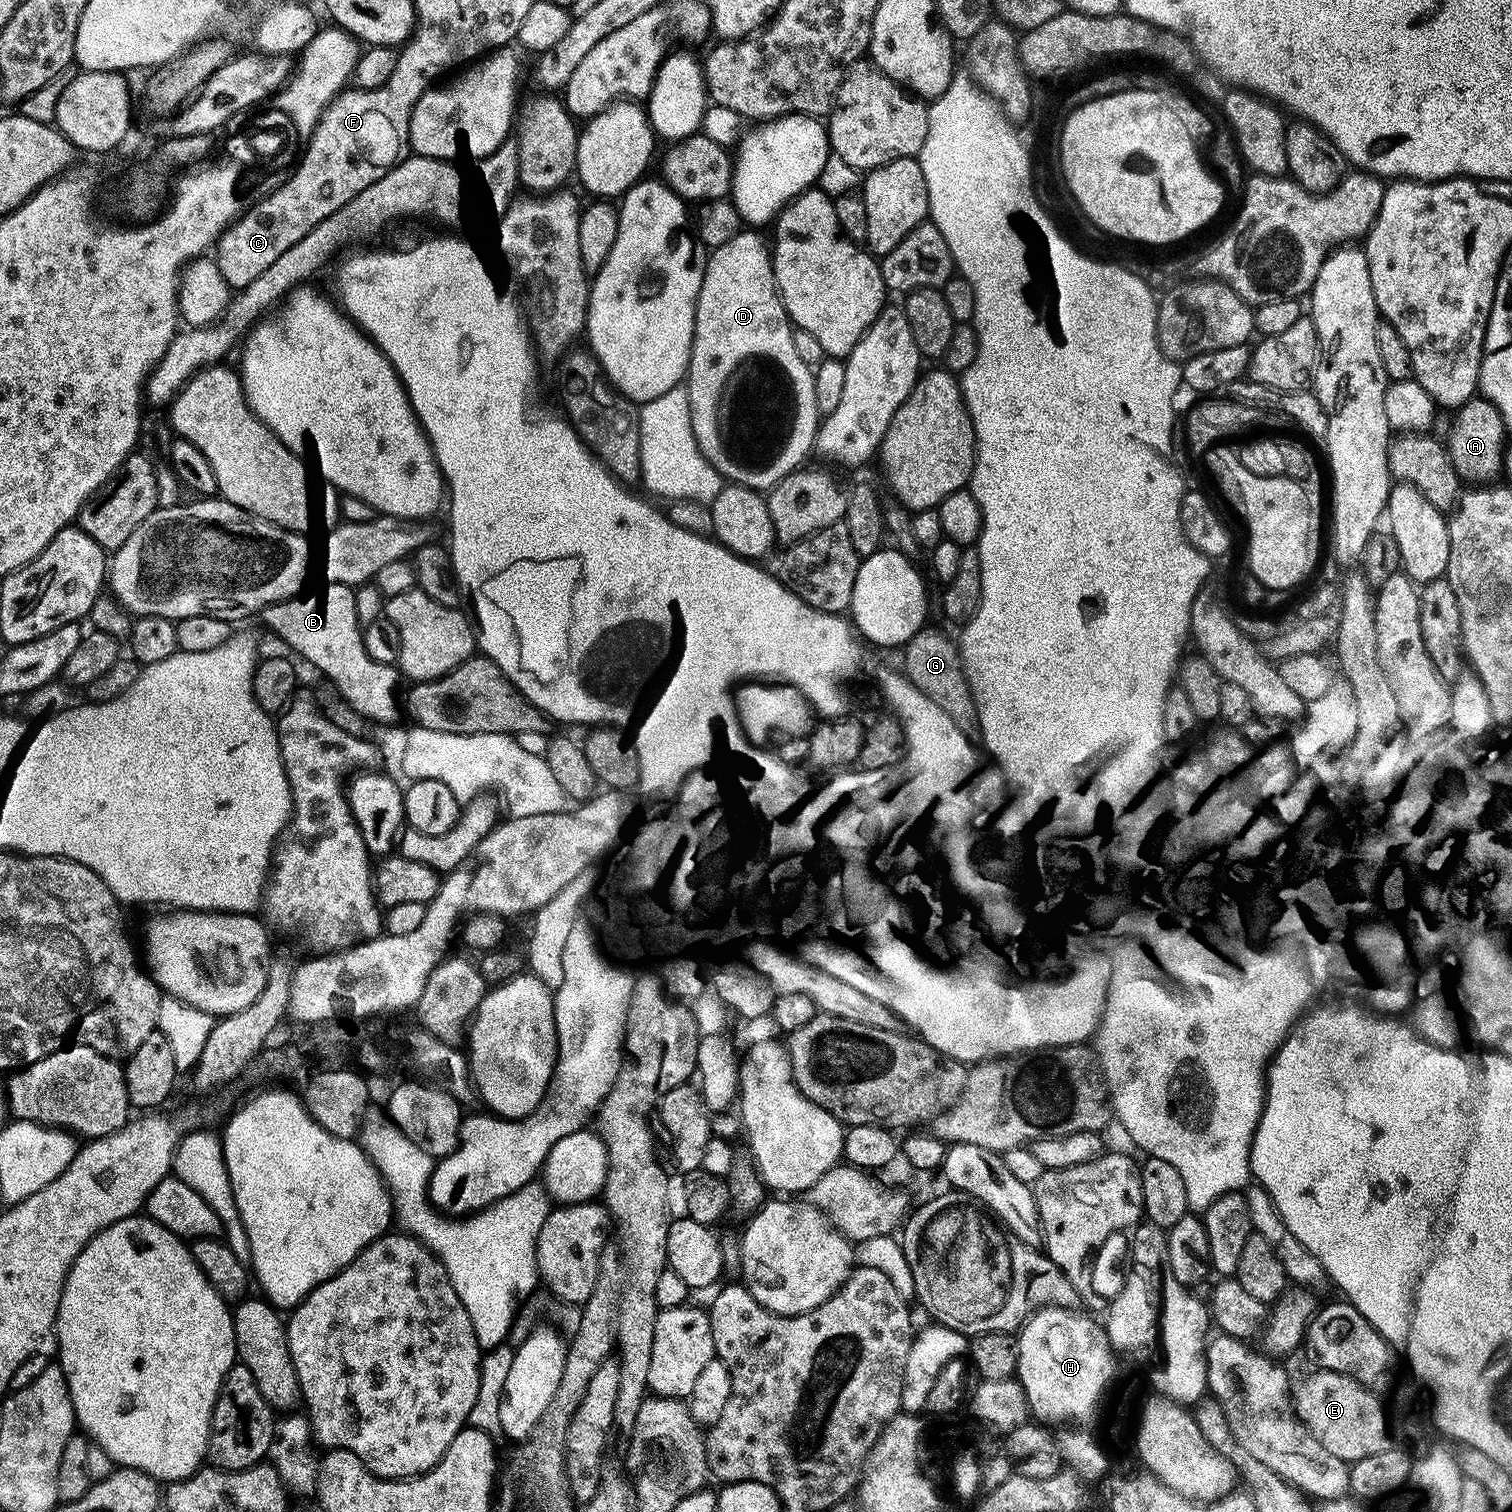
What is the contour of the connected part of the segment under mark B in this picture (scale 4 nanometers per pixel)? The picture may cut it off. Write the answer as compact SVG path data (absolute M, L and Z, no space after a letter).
M324 584L321 592L309 591L291 600L282 600L278 604L271 604L264 609L262 619L264 624L284 644L289 644L308 664L313 664L328 680L336 683L336 688L350 700L360 712L365 712L374 720L381 720L384 724L392 724L399 718L396 709L396 695L400 692L402 676L391 664L374 662L370 654L366 654L364 633L361 621L356 621L356 596L351 587L346 584Z

